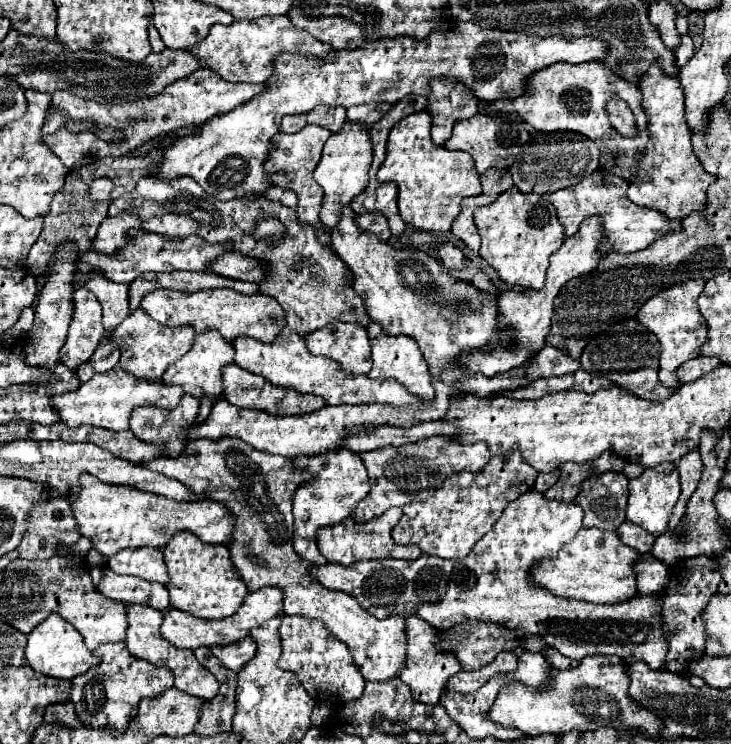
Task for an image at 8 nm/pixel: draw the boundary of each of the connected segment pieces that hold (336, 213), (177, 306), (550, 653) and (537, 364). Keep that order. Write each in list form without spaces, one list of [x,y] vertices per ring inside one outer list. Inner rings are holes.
[[[345,122],[343,130],[333,134],[323,148],[321,162],[315,168],[315,180],[323,188],[323,206],[321,206],[321,224],[329,232],[341,220],[341,210],[351,204],[351,200],[361,194],[367,186],[367,172],[371,166],[371,144],[367,128],[359,124]]]
[[[227,288],[215,290],[199,290],[199,292],[175,292],[175,290],[155,290],[153,294],[145,294],[141,308],[161,324],[167,326],[183,326],[191,324],[197,334],[217,330],[227,342],[239,336],[251,336],[261,342],[273,342],[277,334],[287,326],[285,312],[281,304],[275,302],[273,296],[255,292],[255,294],[241,294]]]
[[[547,648],[547,650],[545,650],[545,658],[549,660],[549,664],[551,664],[553,668],[573,668],[573,666],[575,666],[575,660],[565,658],[563,654],[559,654],[559,652],[553,650],[553,648]]]
[[[545,346],[539,350],[531,366],[527,368],[527,378],[549,378],[549,376],[561,376],[569,374],[581,368],[581,362],[571,358],[567,350],[555,348],[555,346]]]

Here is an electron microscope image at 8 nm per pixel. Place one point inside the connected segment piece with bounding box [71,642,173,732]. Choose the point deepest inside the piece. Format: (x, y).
(108, 693)

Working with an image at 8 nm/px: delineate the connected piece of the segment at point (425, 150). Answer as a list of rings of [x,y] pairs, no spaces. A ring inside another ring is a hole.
[[[417,112],[405,116],[393,126],[387,140],[385,162],[379,166],[379,182],[395,182],[399,188],[399,214],[405,224],[431,230],[447,232],[461,210],[461,200],[465,196],[481,194],[479,174],[475,170],[473,158],[461,150],[449,150],[445,146],[435,146],[431,142],[431,120],[429,112]]]

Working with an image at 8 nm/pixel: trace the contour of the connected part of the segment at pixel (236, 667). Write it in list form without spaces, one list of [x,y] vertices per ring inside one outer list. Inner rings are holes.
[[[243,638],[241,642],[233,642],[229,646],[213,646],[211,652],[221,660],[221,664],[233,672],[239,672],[245,664],[249,664],[257,652],[257,644],[253,638]]]

